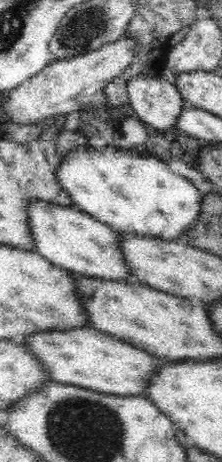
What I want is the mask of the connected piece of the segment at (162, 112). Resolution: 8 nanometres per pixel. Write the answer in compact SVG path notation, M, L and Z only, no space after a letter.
M137 77L128 80L126 93L130 107L146 126L170 132L176 130L176 122L186 103L175 84L156 77Z

